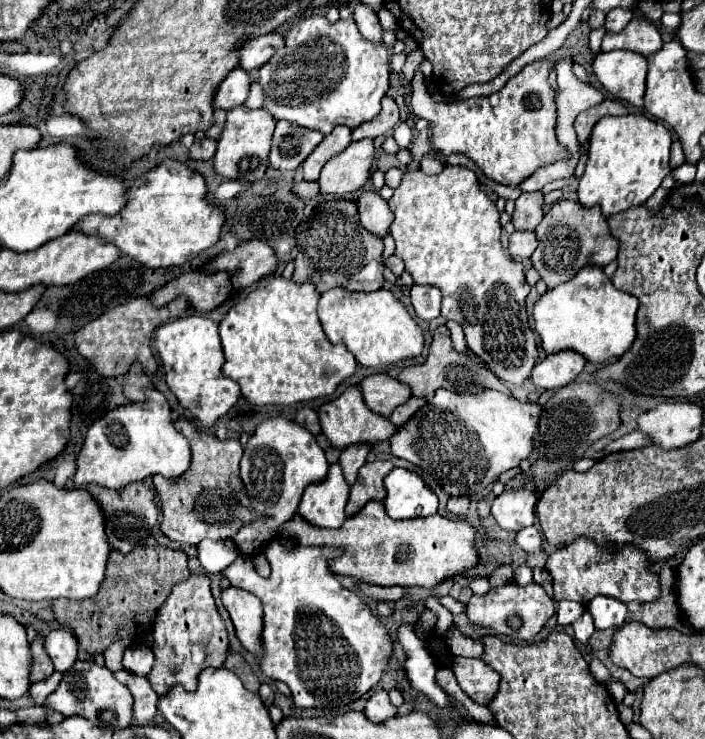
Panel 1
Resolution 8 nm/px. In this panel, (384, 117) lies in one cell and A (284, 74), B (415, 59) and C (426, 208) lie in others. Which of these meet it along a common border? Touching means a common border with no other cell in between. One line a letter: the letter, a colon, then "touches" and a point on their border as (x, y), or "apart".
A: touches (373, 117)
B: apart
C: apart

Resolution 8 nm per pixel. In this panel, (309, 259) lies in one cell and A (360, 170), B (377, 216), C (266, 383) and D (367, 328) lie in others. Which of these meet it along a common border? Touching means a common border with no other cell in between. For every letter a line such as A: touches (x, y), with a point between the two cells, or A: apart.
A: touches (334, 198)
B: touches (362, 225)
C: touches (306, 282)
D: touches (352, 290)

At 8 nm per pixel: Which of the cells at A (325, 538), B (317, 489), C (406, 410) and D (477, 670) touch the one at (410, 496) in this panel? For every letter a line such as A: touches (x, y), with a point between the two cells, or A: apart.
A: touches (404, 519)
B: apart
C: apart
D: apart

